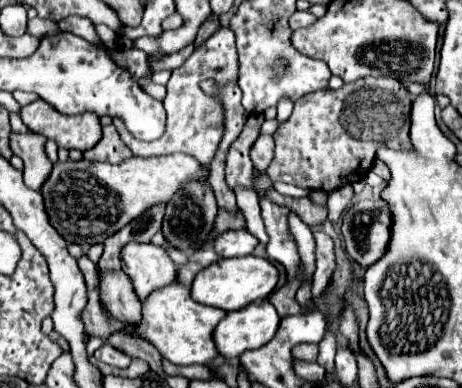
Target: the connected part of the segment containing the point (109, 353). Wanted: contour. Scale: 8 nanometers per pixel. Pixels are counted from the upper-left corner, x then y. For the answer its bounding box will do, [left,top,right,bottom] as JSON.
[94,344,130,368]

